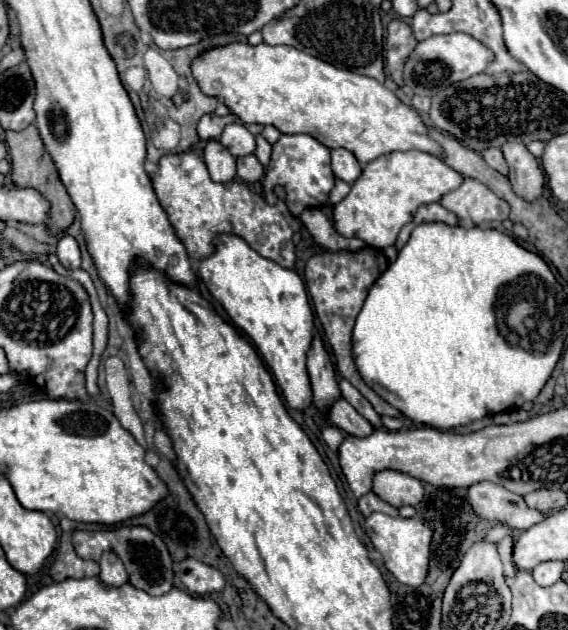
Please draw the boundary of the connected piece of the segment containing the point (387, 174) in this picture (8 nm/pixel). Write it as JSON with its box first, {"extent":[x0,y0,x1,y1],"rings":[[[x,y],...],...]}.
{"extent":[334,151,462,247],"rings":[[[404,151],[382,155],[364,167],[360,179],[352,183],[350,193],[334,205],[334,227],[340,235],[358,237],[370,247],[390,247],[400,229],[414,221],[414,213],[422,203],[440,201],[442,193],[460,187],[460,183],[462,175],[430,153]]]}

